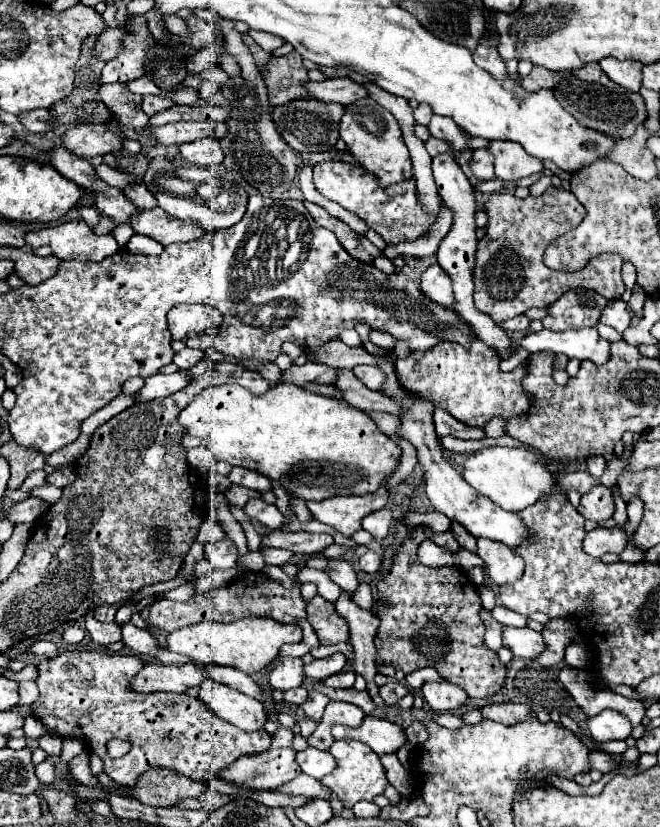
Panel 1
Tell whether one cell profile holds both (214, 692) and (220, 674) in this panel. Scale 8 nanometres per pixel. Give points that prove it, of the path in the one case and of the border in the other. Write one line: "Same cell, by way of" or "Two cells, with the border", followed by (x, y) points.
Two cells, with the border (210, 678), (217, 681), (217, 683), (224, 683), (227, 687), (232, 687), (249, 697), (254, 697), (266, 703)

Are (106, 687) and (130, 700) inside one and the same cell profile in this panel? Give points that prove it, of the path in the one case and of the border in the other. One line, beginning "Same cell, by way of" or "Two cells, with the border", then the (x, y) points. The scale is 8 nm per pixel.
Same cell, by way of (118, 693)

